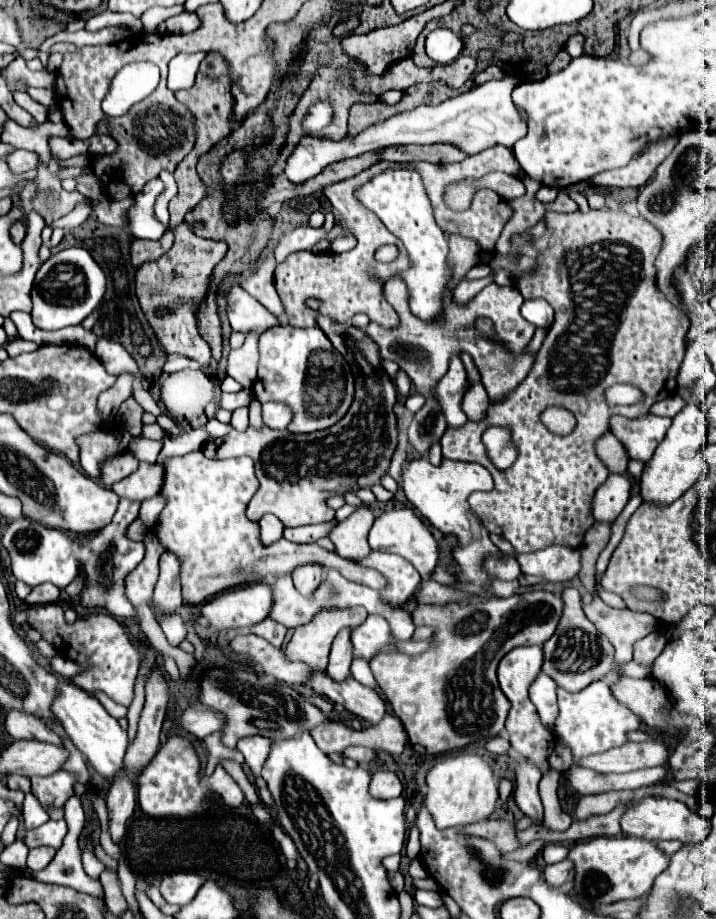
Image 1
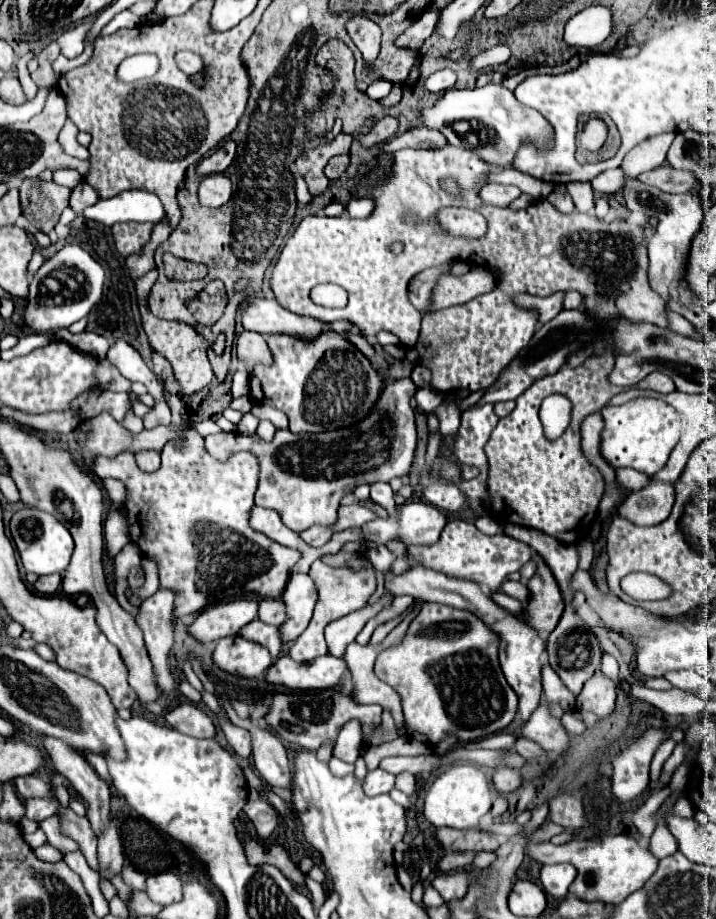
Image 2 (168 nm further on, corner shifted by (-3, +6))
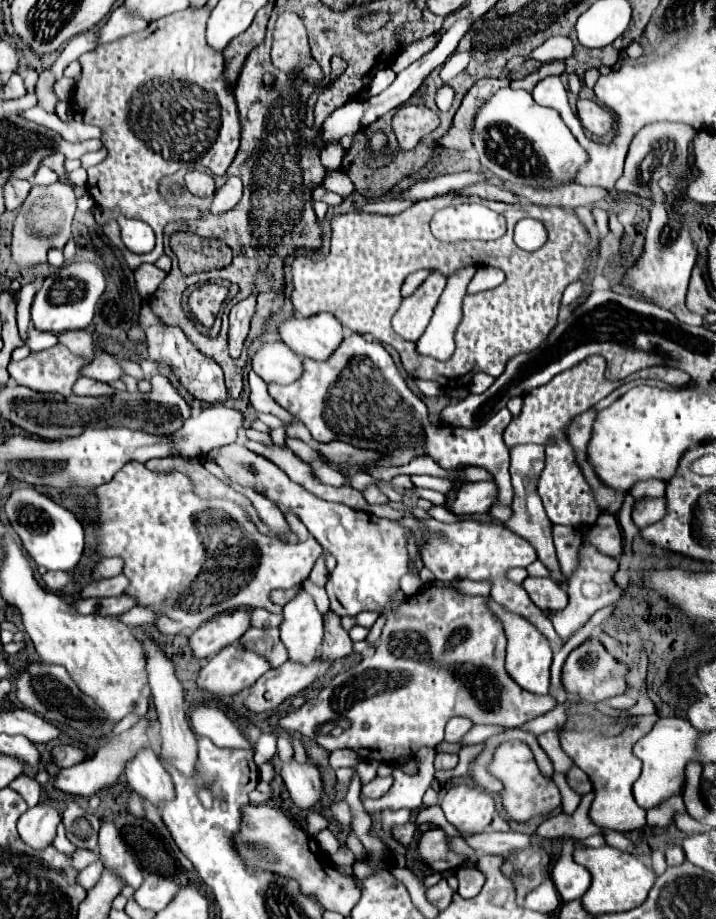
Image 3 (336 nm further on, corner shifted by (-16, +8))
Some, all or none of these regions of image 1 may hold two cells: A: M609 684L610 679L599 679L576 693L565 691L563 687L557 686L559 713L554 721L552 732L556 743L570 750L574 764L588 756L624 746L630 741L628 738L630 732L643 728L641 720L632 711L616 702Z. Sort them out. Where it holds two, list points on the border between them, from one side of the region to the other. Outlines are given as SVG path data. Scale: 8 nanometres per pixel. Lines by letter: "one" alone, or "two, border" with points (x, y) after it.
A: one

